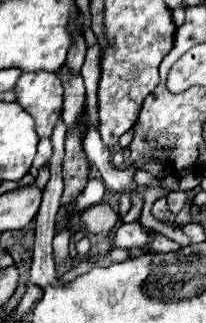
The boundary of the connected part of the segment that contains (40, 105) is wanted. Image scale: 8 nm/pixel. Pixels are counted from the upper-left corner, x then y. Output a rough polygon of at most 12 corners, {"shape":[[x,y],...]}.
{"shape":[[22,72],[18,103],[50,137],[62,111],[56,73]]}

